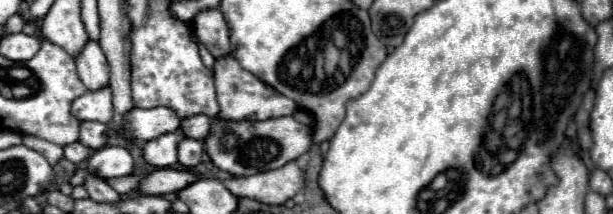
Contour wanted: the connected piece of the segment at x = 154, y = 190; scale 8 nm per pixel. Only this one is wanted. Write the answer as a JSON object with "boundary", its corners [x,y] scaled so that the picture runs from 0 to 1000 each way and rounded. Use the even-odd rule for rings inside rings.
{"boundary":[[[256,790],[243,818],[237,818],[227,846],[223,902],[243,902],[243,911],[282,911],[292,883],[312,864],[325,827],[308,799],[285,799],[285,790]]]}

